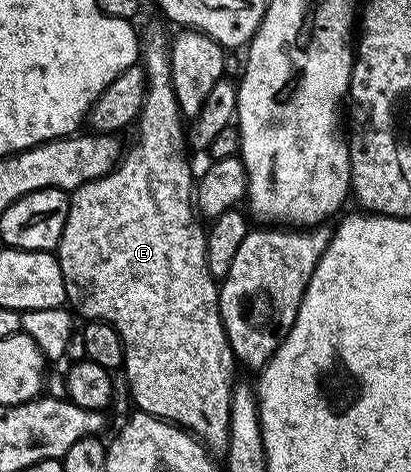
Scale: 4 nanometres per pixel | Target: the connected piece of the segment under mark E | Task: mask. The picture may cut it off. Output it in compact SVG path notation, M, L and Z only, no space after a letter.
M153 29L149 38L143 41L143 68L147 78L145 86L145 102L141 108L141 115L135 122L137 138L133 146L124 150L123 156L113 170L99 179L91 179L91 183L83 183L78 189L72 190L67 211L67 223L63 227L63 235L59 239L55 256L59 267L63 271L63 283L65 284L65 299L71 306L72 312L78 318L91 321L106 321L123 339L125 348L125 373L124 384L127 386L132 404L142 413L150 413L153 417L160 417L162 421L168 421L193 434L210 454L223 455L229 446L229 424L231 423L231 395L235 378L235 358L229 340L223 327L221 318L221 294L219 281L211 275L207 267L207 247L205 246L206 226L199 216L199 210L195 204L195 169L189 166L185 158L187 154L187 129L183 124L181 109L175 99L175 87L171 83L171 59L169 58L170 34L165 34L161 29Z

